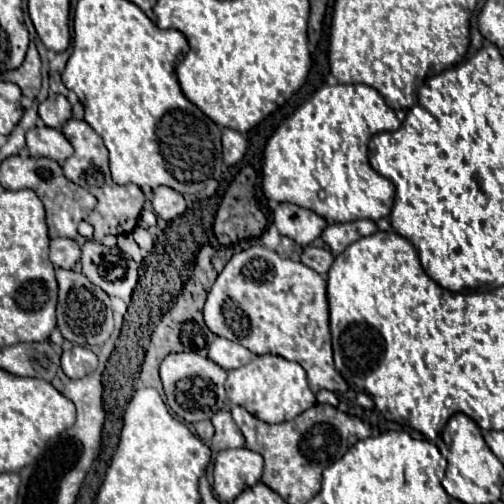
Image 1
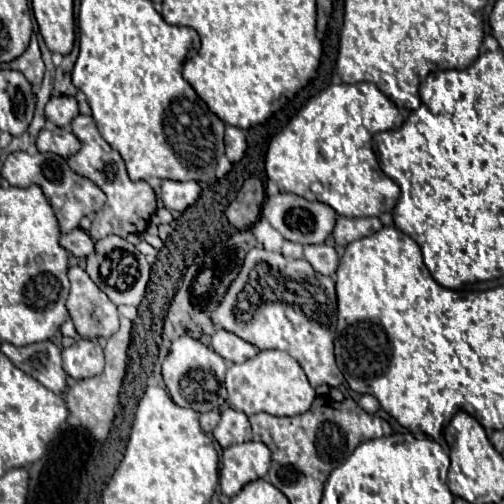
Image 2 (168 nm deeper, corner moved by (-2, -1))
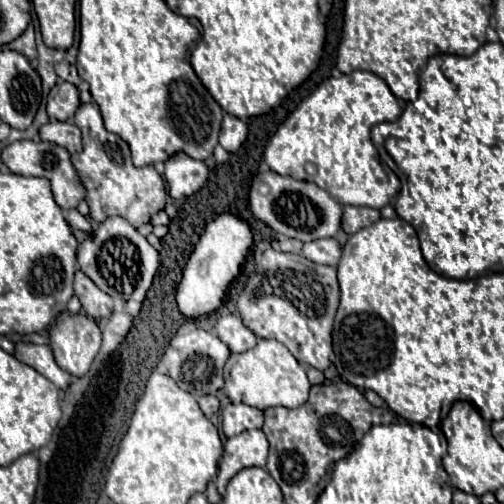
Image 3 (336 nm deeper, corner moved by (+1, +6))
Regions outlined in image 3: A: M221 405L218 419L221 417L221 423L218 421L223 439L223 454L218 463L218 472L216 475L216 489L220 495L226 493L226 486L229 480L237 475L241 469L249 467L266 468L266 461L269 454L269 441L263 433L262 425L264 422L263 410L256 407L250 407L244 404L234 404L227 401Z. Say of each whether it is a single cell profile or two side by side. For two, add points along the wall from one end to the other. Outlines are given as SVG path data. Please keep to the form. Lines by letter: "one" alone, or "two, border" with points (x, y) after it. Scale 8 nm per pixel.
A: two, border (261, 429), (243, 430), (240, 433), (225, 438)

